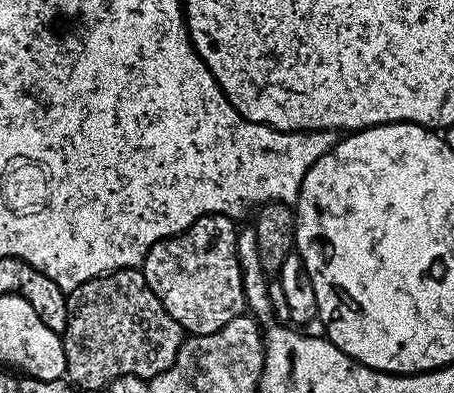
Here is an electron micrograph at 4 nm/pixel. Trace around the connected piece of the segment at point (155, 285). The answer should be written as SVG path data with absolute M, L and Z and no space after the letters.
M221 214L202 216L184 232L158 240L143 259L141 271L145 282L151 287L153 294L161 298L165 310L173 314L173 318L177 318L184 333L208 336L221 330L221 326L233 322L233 318L244 315L247 299L243 293L243 271L239 265L239 241L235 224L232 217Z

